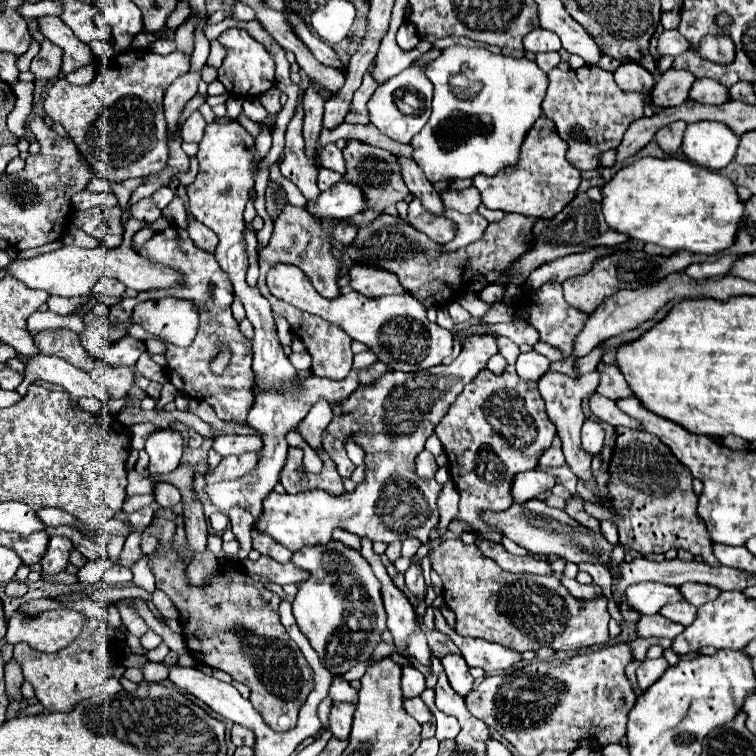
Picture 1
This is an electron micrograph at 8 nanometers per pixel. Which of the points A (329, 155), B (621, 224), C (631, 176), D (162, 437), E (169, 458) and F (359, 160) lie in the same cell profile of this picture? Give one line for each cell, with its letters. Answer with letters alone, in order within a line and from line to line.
A
B C
D E
F

